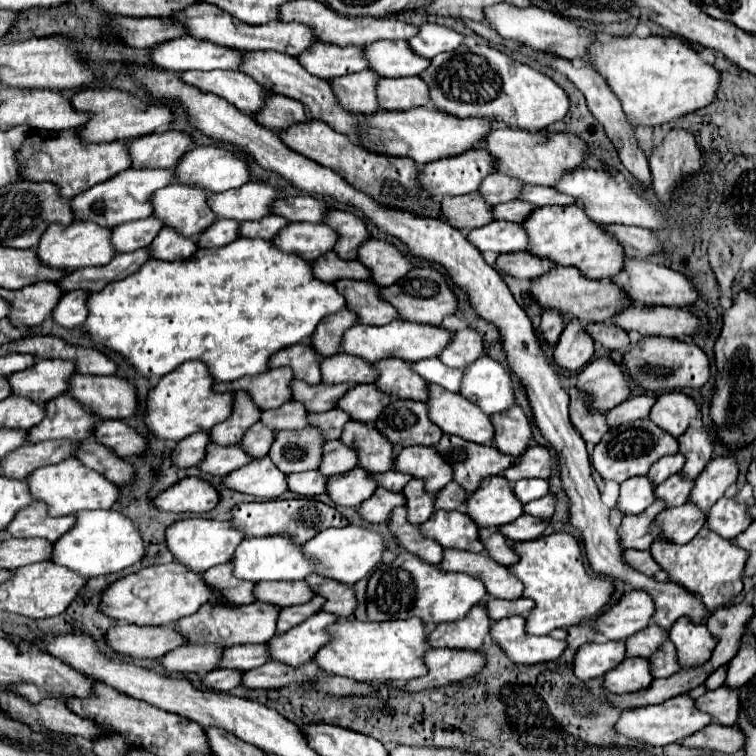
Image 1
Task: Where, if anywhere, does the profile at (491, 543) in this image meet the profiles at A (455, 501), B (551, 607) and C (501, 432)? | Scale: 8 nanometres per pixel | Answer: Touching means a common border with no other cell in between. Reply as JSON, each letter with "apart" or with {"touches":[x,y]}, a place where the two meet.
{"A":"apart","B":{"touches":[514,553]},"C":"apart"}

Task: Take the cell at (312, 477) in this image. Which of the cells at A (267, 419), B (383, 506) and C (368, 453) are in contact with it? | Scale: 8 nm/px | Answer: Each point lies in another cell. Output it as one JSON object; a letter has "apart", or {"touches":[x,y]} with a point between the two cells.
{"A":"apart","B":"apart","C":"apart"}

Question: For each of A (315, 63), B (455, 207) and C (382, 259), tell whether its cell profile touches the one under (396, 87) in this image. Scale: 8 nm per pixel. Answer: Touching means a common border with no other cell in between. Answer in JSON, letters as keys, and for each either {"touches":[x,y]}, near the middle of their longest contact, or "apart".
{"A":"apart","B":"apart","C":"apart"}

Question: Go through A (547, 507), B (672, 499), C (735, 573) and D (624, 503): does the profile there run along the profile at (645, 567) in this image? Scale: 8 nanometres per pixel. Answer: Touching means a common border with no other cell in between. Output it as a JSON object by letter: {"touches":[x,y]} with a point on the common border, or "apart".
{"A":"apart","B":"apart","C":{"touches":[658,565]},"D":"apart"}

